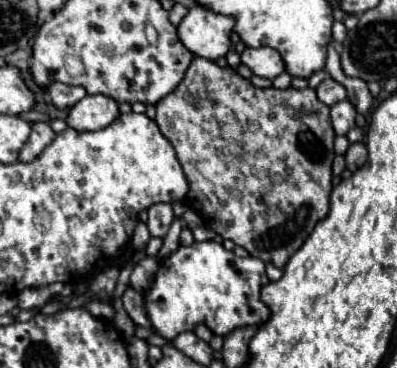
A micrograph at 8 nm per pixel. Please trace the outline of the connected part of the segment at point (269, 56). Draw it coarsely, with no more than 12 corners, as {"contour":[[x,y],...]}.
{"contour":[[269,46],[245,48],[241,62],[253,74],[275,80],[285,62]]}

